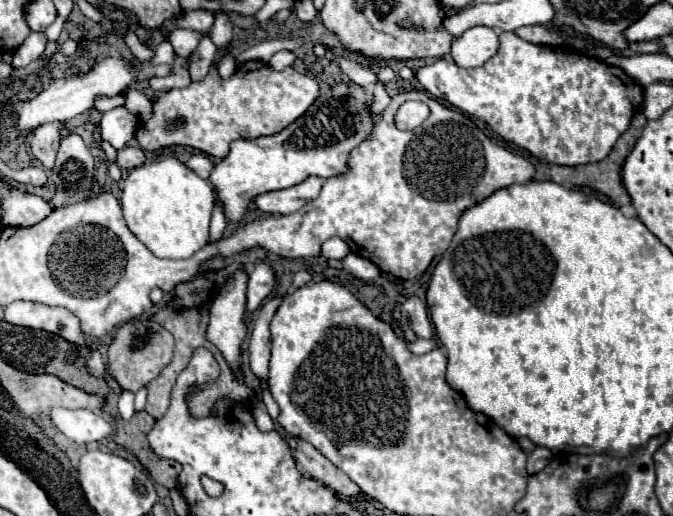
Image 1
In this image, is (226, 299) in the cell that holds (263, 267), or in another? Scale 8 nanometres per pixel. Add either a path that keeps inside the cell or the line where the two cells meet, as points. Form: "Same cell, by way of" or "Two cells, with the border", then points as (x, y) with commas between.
Two cells, with the border (248, 272), (248, 282), (246, 289), (246, 313), (248, 316)

